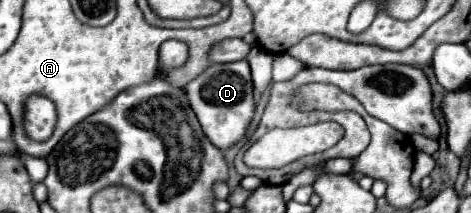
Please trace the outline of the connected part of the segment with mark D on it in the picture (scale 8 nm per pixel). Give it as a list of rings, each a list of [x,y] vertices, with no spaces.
[[[239,60],[231,64],[211,64],[203,74],[193,78],[185,86],[185,92],[203,132],[219,150],[227,150],[239,138],[243,138],[255,112],[253,82],[247,60]]]

